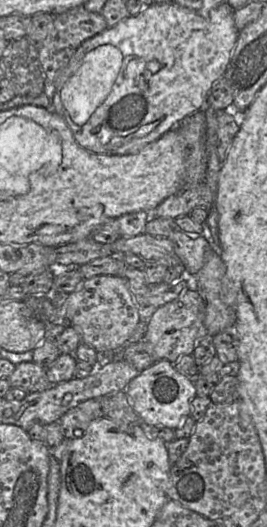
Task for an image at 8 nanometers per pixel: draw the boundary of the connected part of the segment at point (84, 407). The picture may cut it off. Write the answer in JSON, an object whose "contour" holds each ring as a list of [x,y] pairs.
{"contour":[[[94,398],[79,403],[66,412],[58,422],[64,438],[74,439],[82,436],[91,421],[103,416],[101,401],[99,398]]]}

